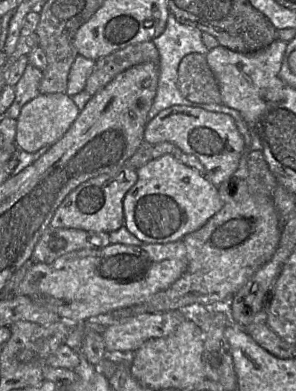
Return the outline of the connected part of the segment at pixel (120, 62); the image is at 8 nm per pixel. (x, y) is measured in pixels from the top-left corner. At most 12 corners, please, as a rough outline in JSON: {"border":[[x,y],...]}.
{"border":[[153,42],[129,45],[99,58],[84,90],[93,96],[121,72],[158,65]]}

